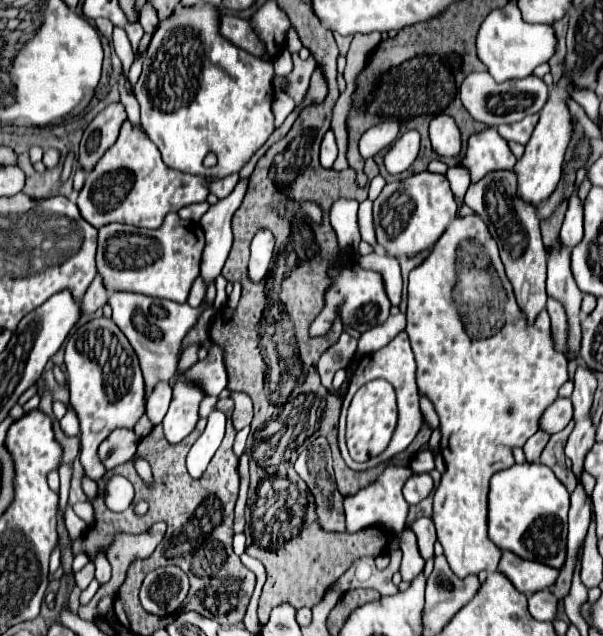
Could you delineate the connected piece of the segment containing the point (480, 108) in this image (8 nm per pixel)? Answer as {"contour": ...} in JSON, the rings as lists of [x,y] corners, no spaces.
{"contour":[[[474,71],[464,79],[464,83],[460,87],[460,101],[466,107],[466,111],[476,121],[486,123],[486,125],[496,125],[496,127],[502,125],[502,123],[516,123],[516,121],[522,121],[528,115],[540,113],[546,99],[548,99],[548,87],[536,75],[498,83],[488,73]]]}

